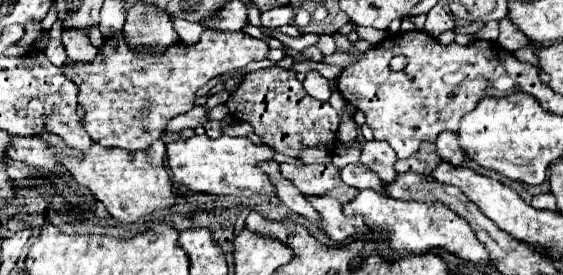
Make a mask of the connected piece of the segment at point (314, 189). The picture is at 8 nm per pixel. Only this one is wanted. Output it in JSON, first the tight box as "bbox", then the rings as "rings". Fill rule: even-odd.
{"bbox":[279,127,365,203],"rings":[[[357,127],[357,141],[351,143],[345,151],[333,153],[331,161],[327,165],[291,165],[291,163],[281,163],[279,169],[285,179],[295,183],[295,187],[303,195],[329,195],[341,203],[351,201],[359,191],[351,189],[349,185],[343,183],[339,177],[341,169],[347,163],[359,161],[361,147],[365,145],[365,137],[361,135],[361,129]]]}

